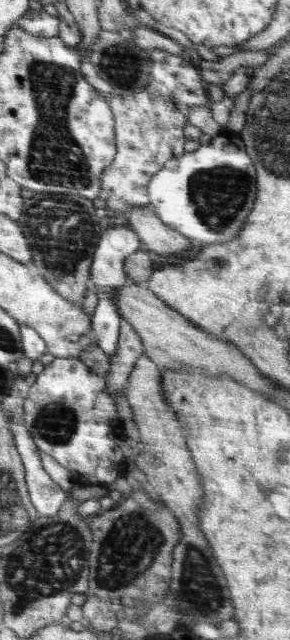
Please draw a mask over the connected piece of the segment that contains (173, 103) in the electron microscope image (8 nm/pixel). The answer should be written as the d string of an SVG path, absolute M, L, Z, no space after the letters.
M146 49L151 57L149 67L149 84L142 91L134 95L113 94L110 105L114 111L114 138L117 156L113 163L105 170L102 177L102 197L100 199L120 197L122 201L128 203L130 207L149 206L149 183L153 177L160 172L164 165L174 158L181 157L186 153L186 141L190 138L184 134L187 123L187 115L194 106L210 106L210 85L202 79L198 64L190 63L179 55L172 55L163 49Z

